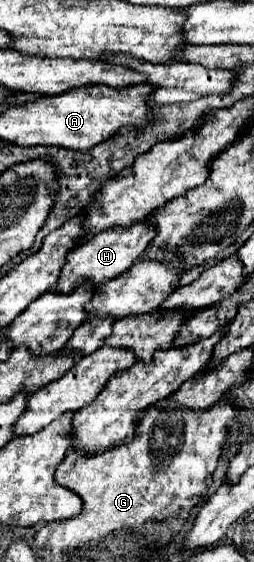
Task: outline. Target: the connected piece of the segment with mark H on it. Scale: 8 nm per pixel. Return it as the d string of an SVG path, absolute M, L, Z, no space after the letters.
M135 223L129 229L117 227L111 231L103 231L103 233L95 235L93 239L87 239L85 243L79 243L79 247L75 247L75 251L71 251L71 255L67 255L67 263L63 265L59 283L51 291L63 291L67 295L67 291L71 291L71 287L75 287L75 283L79 283L79 279L91 279L91 283L95 283L99 287L105 281L119 277L145 253L145 249L153 237L155 237L153 227L149 227L147 223Z

